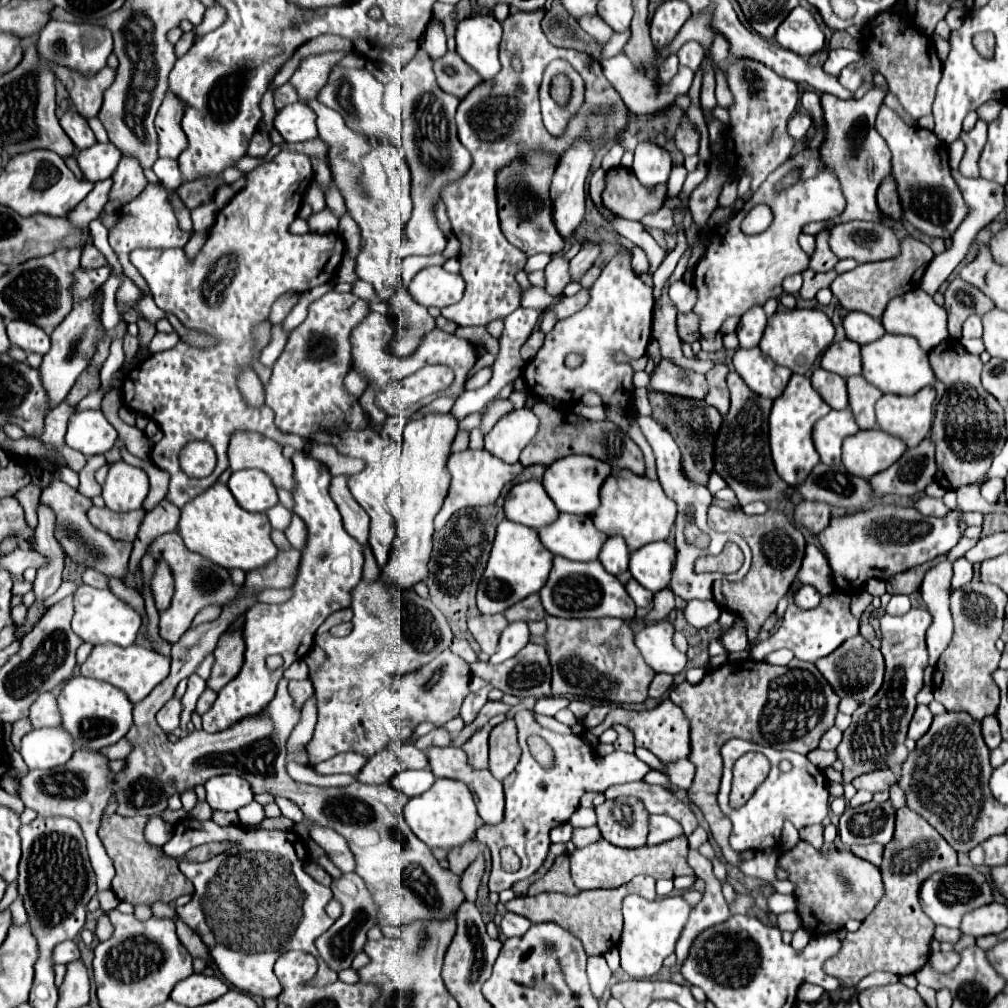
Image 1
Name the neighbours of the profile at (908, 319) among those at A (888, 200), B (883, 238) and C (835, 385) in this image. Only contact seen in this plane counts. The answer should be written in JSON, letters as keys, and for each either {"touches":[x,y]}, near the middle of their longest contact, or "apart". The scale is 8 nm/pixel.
{"A":"apart","B":"apart","C":"apart"}

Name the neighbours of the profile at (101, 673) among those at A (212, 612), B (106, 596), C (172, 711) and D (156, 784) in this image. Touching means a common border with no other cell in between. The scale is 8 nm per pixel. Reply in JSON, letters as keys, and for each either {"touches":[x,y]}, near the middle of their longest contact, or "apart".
{"A":"apart","B":{"touches":[114,644]},"C":"apart","D":{"touches":[158,683]}}

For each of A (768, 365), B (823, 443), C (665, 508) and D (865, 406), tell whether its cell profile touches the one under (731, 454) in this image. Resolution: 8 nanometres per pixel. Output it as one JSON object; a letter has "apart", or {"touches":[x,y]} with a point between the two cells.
{"A":{"touches":[750,387]},"B":"apart","C":"apart","D":"apart"}

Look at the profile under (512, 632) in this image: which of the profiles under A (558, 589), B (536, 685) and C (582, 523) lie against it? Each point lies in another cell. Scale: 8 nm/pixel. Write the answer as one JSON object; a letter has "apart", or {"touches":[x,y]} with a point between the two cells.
{"A":"apart","B":{"touches":[512,656]},"C":"apart"}

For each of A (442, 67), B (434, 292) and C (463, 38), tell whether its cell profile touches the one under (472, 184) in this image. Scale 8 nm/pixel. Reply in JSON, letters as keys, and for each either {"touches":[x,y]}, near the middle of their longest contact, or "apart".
{"A":{"touches":[471,90]},"B":{"touches":[462,295]},"C":{"touches":[497,55]}}

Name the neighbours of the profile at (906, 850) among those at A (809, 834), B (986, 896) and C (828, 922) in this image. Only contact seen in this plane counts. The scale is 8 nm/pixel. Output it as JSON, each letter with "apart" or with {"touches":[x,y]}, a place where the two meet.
{"A":"apart","B":{"touches":[919,892]},"C":{"touches":[882,895]}}

